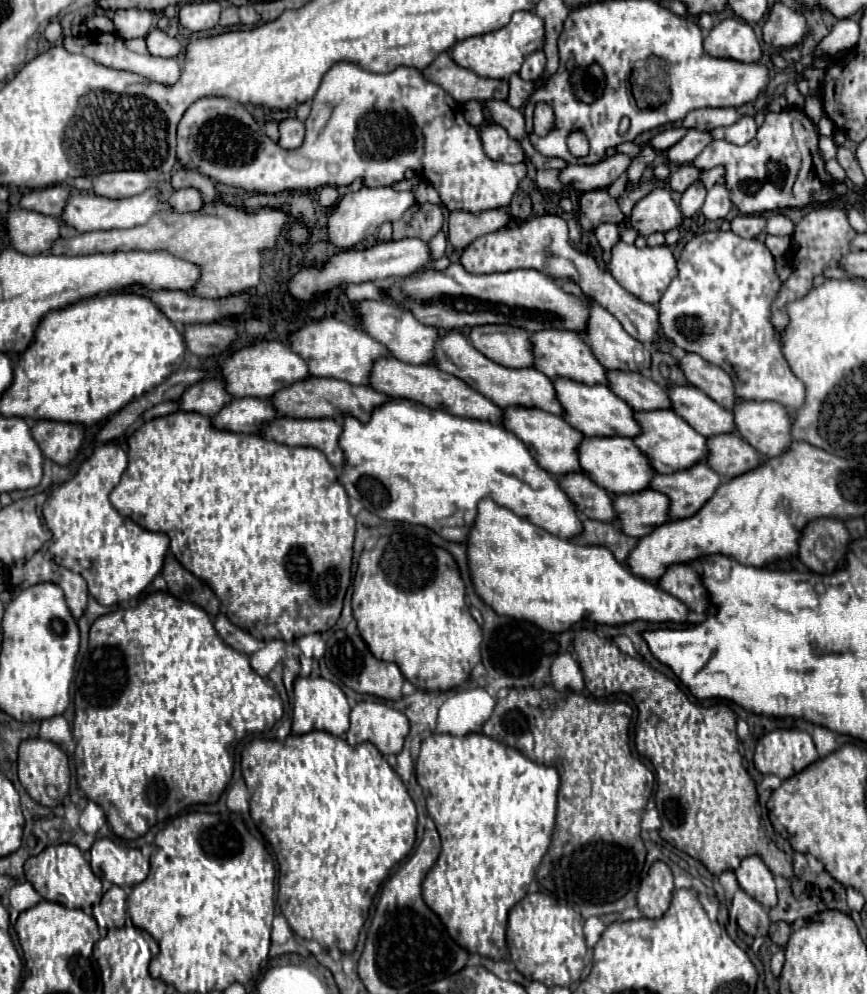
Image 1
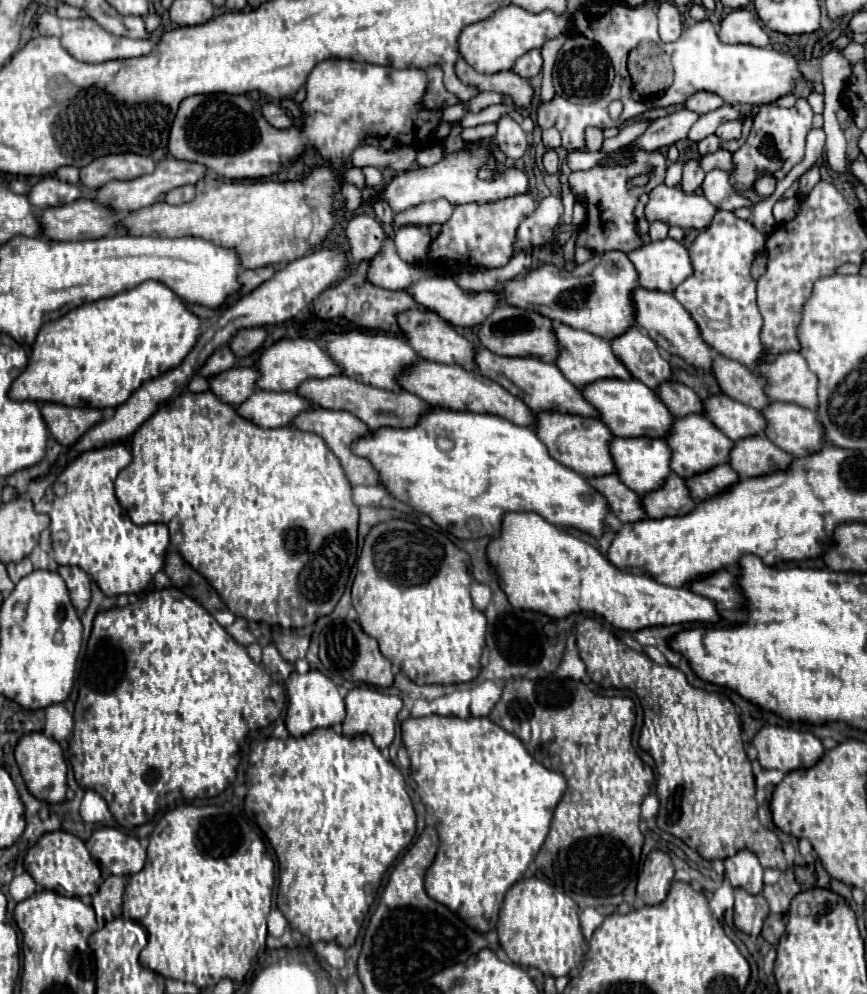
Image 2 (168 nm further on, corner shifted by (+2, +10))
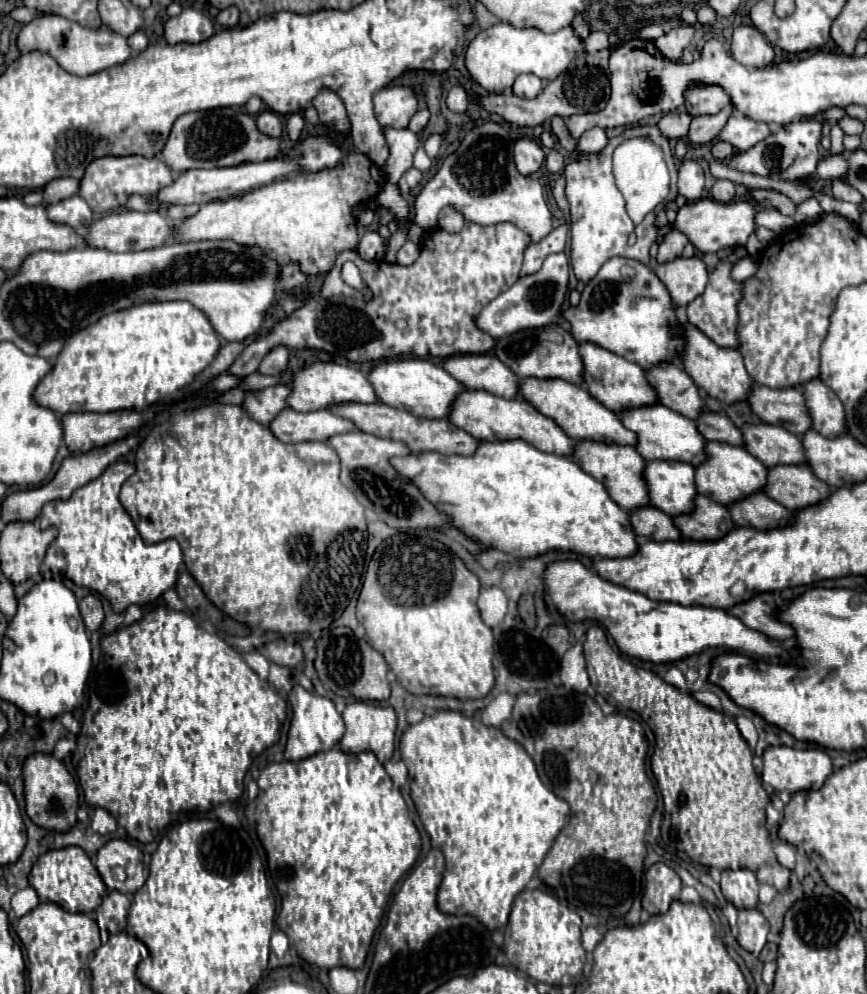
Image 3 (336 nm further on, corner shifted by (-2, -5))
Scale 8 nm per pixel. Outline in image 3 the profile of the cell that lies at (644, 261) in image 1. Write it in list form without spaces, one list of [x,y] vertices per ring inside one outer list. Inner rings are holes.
[[[677,257],[653,269],[659,281],[667,287],[675,307],[689,305],[707,285],[707,267],[699,257]]]

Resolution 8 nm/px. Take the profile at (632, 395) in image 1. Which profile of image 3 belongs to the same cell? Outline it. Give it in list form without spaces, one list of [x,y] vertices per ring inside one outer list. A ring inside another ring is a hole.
[[[703,411],[697,419],[697,429],[701,431],[701,435],[705,435],[705,439],[709,441],[721,441],[721,443],[729,443],[729,445],[743,445],[743,437],[741,431],[725,417],[713,411]]]

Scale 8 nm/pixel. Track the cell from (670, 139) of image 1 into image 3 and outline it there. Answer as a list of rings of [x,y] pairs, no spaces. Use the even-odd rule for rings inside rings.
[[[731,105],[725,107],[725,111],[721,111],[721,115],[703,115],[703,117],[693,117],[689,133],[687,133],[687,141],[691,145],[705,145],[711,143],[715,139],[715,135],[721,131],[721,127],[725,125],[725,121],[731,115]]]

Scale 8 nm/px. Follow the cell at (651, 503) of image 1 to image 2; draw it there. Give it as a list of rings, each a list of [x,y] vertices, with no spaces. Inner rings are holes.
[[[671,474],[663,488],[645,494],[641,502],[649,518],[685,516],[685,512],[693,512],[693,504],[697,504],[689,496],[689,488],[685,488],[685,480],[679,478],[677,474]]]

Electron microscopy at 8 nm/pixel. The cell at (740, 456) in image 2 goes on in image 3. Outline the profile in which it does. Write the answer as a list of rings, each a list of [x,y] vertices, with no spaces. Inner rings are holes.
[[[773,465],[767,467],[763,493],[781,503],[789,511],[817,503],[829,495],[829,487],[821,483],[805,465]]]

